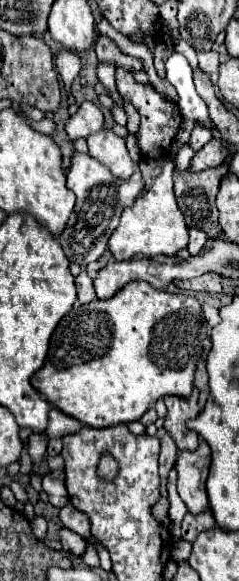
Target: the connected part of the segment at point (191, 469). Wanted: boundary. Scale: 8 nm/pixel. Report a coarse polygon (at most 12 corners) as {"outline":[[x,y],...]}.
{"outline":[[211,449],[197,451],[177,457],[177,491],[189,513],[209,509],[205,481]]}

